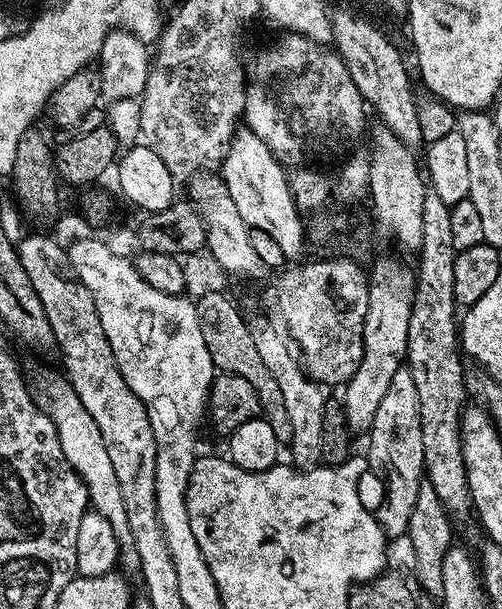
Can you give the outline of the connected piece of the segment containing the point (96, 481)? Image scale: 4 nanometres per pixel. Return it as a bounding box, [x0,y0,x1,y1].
[36,374,138,570]

